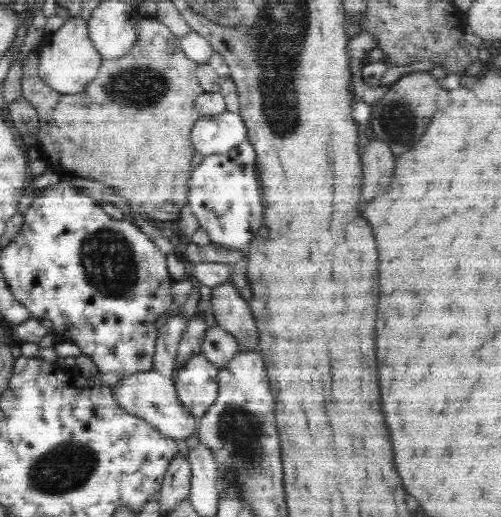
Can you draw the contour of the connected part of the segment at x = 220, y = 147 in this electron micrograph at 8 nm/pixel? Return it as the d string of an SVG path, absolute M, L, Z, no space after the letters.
M225 110L214 116L202 116L191 134L195 153L201 157L224 154L248 141L248 130L239 112Z

